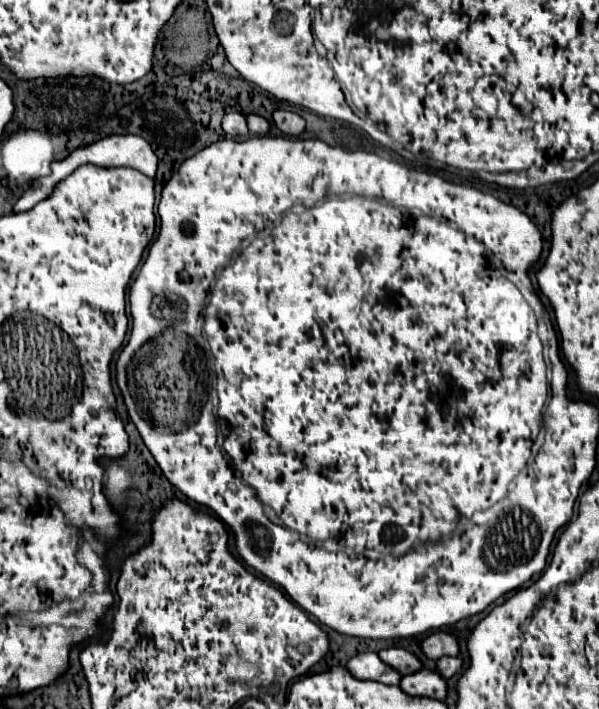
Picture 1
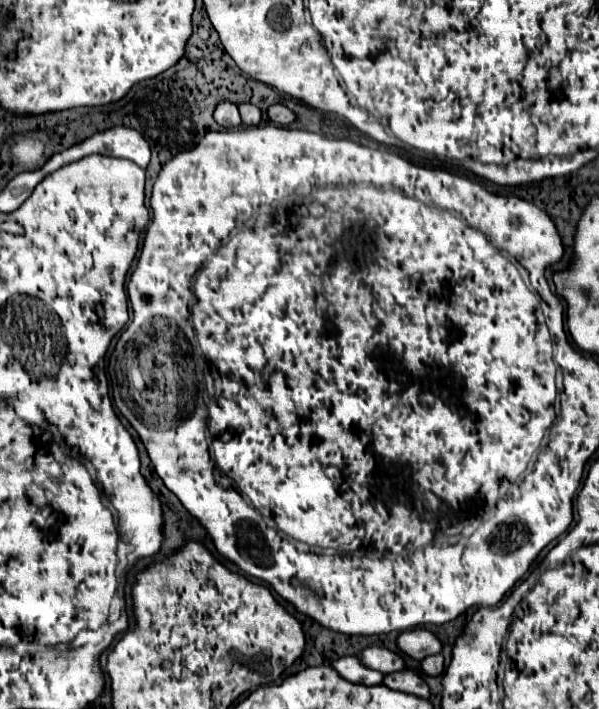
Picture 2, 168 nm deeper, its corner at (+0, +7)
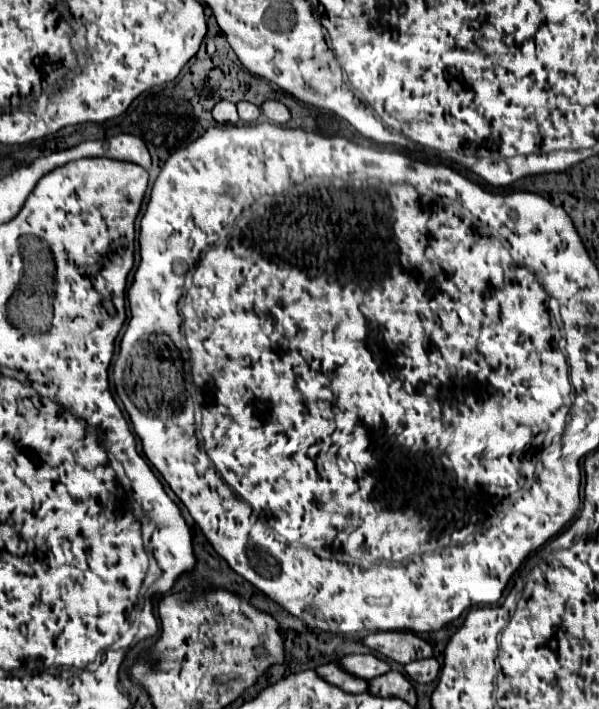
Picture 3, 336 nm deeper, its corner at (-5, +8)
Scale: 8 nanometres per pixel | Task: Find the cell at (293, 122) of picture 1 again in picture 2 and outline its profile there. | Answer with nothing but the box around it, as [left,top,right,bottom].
[267,104,295,126]

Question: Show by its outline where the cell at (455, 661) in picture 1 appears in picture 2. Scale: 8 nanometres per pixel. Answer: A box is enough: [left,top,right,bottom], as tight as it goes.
[421,654,445,676]

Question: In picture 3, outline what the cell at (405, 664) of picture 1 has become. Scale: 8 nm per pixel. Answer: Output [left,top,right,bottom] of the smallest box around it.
[338,655,390,679]

